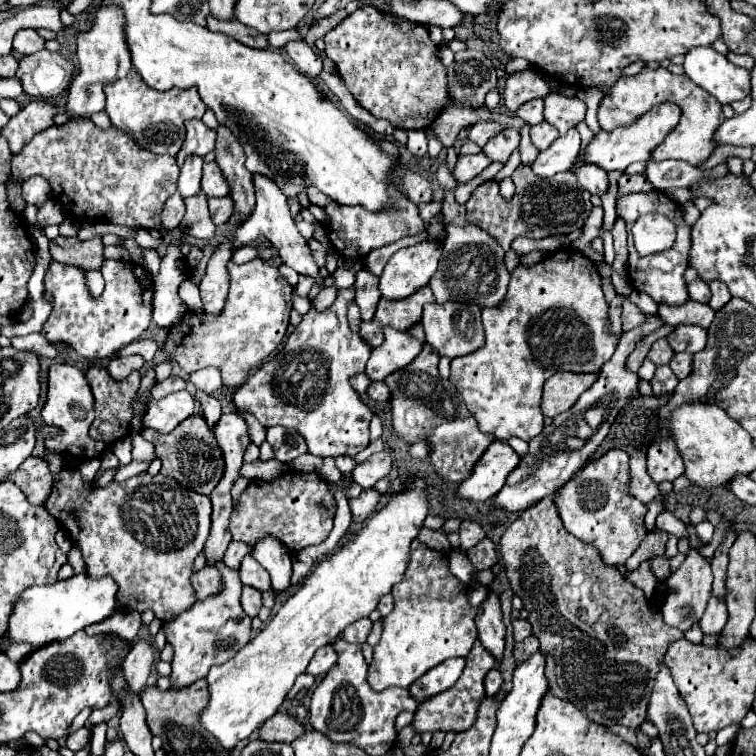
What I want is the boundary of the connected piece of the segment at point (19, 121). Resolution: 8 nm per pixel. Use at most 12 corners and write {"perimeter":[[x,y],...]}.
{"perimeter":[[30,101],[2,129],[10,151],[54,125],[56,107]]}

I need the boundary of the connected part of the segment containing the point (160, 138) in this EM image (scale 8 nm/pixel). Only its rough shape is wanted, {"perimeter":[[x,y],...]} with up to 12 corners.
{"perimeter":[[136,69],[104,87],[106,113],[148,151],[176,155],[198,89],[156,91]]}

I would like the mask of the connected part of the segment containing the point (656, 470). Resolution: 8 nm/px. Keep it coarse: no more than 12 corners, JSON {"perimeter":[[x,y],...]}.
{"perimeter":[[670,431],[648,449],[648,475],[674,481],[684,473],[684,461]]}

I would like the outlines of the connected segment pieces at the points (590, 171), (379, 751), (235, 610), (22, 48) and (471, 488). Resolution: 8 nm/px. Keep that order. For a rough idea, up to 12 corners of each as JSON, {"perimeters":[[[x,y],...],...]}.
{"perimeters":[[[580,165],[580,185],[602,197],[610,187],[608,173],[600,167]],[[360,645],[312,693],[310,725],[368,755],[396,745],[408,689],[366,681]],[[218,565],[224,589],[162,631],[178,691],[250,641],[240,577]],[[34,29],[14,37],[14,51],[30,55],[44,49],[44,39]],[[494,441],[460,483],[460,497],[486,501],[518,467],[520,455]]]}

